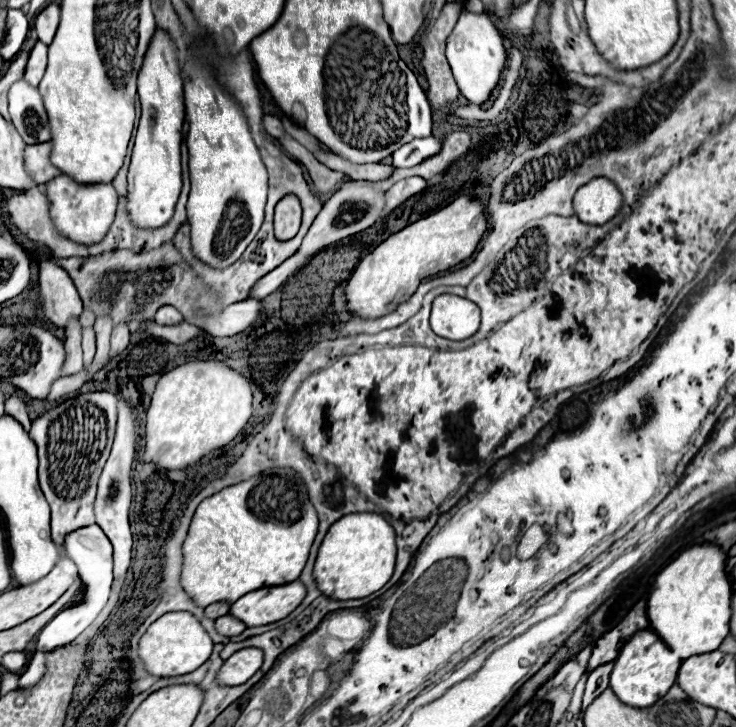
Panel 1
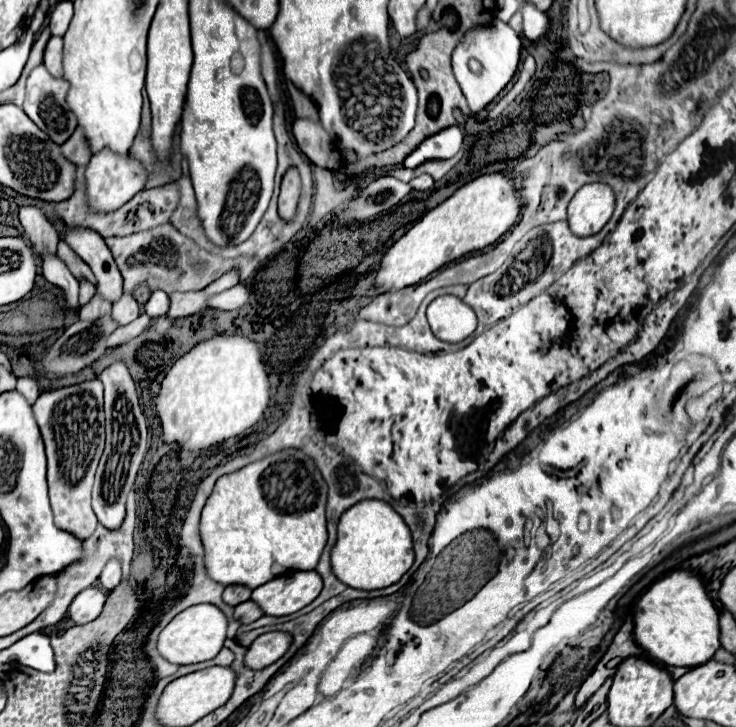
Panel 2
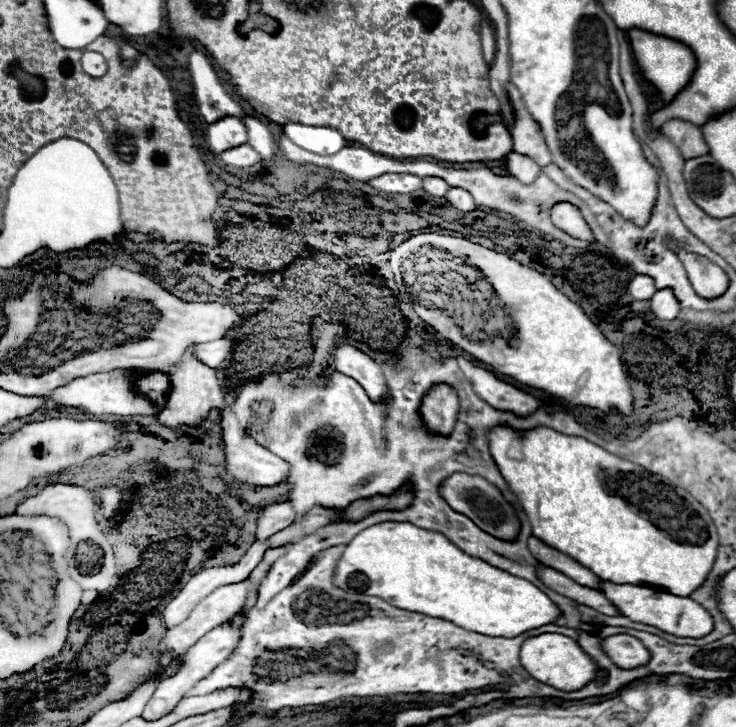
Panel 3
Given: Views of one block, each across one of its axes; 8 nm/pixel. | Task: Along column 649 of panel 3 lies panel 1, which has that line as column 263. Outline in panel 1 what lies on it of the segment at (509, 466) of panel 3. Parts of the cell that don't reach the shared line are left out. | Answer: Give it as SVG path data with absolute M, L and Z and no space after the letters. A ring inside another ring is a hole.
M268 468L266 472L260 472L250 480L232 484L216 492L214 496L202 500L202 504L196 508L184 542L182 586L198 606L206 606L218 600L234 602L262 586L280 586L294 582L304 570L316 532L318 514L308 498L302 478L290 468Z

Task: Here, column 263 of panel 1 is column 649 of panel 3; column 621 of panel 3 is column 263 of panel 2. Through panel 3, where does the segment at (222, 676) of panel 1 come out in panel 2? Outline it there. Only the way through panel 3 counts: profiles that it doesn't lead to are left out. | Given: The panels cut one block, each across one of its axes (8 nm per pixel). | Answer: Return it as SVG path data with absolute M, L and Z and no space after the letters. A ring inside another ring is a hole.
M268 632L258 636L246 652L246 666L252 670L266 668L280 660L292 644L292 636L288 632Z

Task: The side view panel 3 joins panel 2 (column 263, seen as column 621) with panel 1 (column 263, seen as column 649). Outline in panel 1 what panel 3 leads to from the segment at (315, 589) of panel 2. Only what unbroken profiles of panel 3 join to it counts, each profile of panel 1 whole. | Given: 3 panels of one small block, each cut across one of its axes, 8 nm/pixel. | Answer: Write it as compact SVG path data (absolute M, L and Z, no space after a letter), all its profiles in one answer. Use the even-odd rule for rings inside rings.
M302 580L282 586L266 586L242 596L232 604L230 614L240 618L246 626L264 626L286 618L306 598Z

